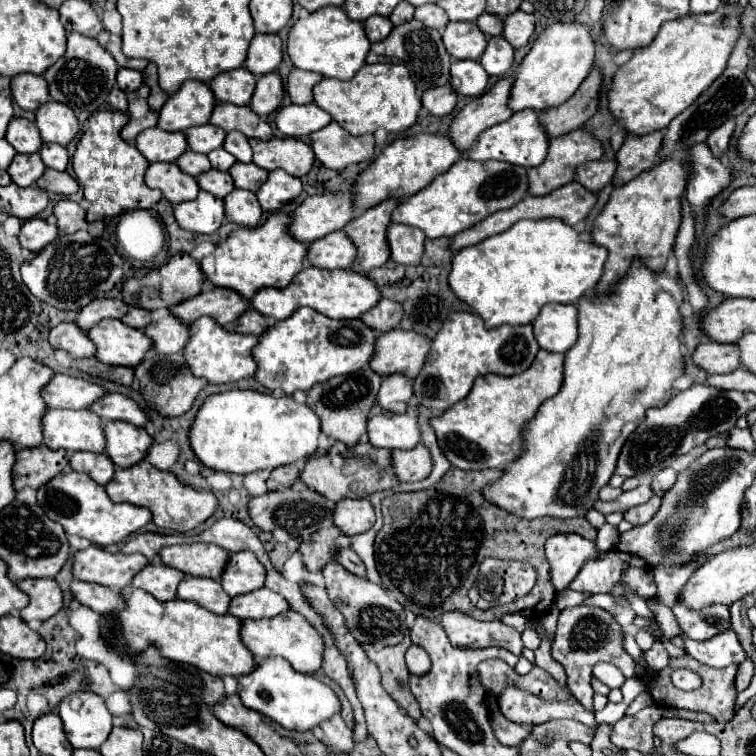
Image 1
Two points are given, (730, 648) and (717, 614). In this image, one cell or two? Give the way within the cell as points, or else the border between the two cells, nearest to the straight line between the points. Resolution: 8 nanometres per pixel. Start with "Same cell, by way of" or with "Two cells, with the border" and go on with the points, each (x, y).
Two cells, with the border (684, 633), (691, 640), (704, 642), (718, 636), (721, 632), (726, 632), (731, 627)

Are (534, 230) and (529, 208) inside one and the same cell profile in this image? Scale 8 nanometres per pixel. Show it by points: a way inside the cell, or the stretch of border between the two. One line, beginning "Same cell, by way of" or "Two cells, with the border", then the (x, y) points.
Two cells, with the border (458, 252), (463, 248), (479, 244), (485, 238), (490, 238), (495, 234), (508, 230), (519, 220), (541, 221), (544, 219), (557, 219), (577, 228)

